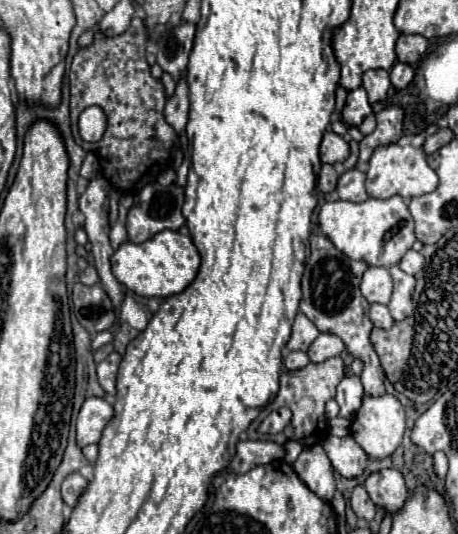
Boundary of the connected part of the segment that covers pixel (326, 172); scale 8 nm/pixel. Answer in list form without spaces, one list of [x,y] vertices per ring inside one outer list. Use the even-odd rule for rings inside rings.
[[[323,164],[321,172],[319,172],[319,180],[317,180],[317,188],[321,192],[333,192],[337,188],[337,180],[339,180],[339,174],[333,166],[329,164]]]

